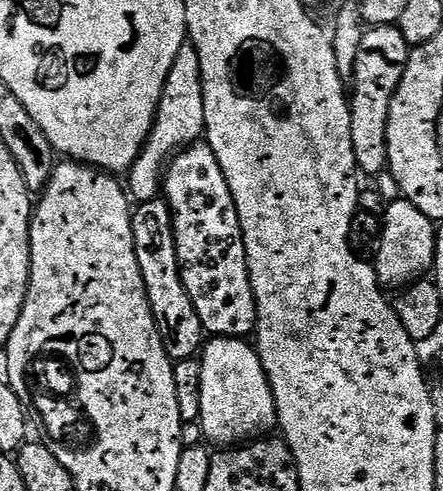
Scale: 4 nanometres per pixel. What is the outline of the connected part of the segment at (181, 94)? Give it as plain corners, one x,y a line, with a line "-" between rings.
187,41
183,43
180,53
176,53
176,61
168,73
166,88
162,90
162,99
158,102
154,126
150,128
142,151
128,172
128,191
135,204
159,198
160,184
163,182
168,160
182,148
199,142
203,138
205,125
200,57
193,43

